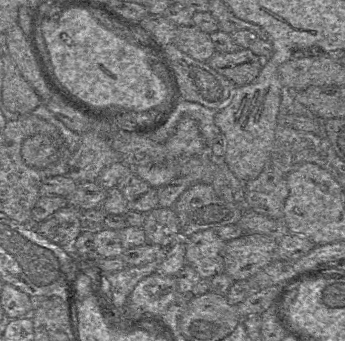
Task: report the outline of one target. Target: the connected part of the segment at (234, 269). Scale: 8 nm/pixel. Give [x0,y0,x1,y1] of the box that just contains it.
[223,234,277,282]

